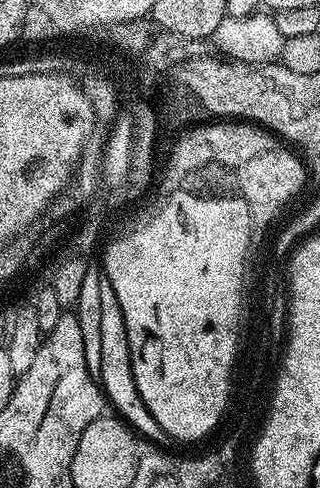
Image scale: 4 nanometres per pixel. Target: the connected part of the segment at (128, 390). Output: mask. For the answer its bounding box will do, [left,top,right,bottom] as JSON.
[99,277,171,448]

